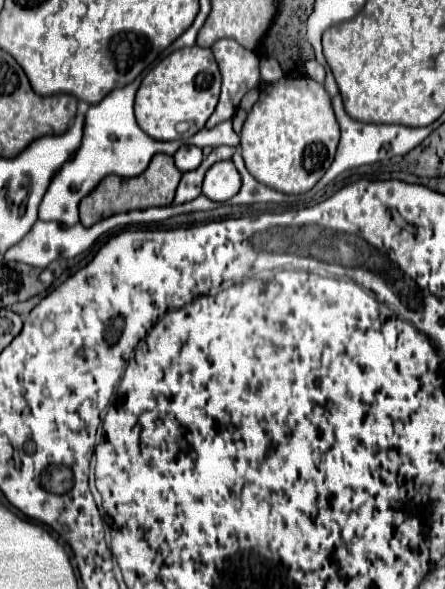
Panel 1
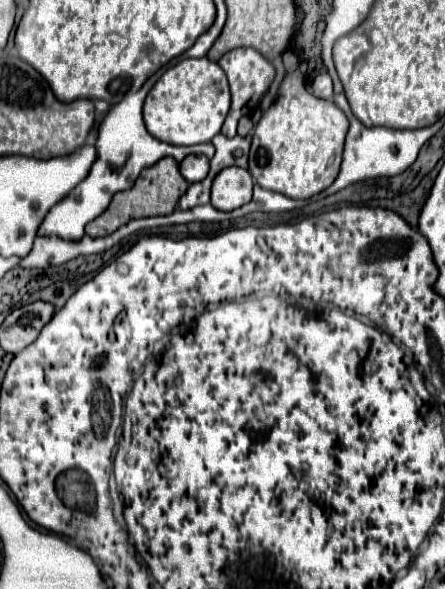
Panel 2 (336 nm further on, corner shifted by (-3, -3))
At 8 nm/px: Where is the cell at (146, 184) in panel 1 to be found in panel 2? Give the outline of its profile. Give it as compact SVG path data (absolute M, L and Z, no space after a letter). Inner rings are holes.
M162 158L160 162L156 162L154 166L142 170L142 174L138 176L136 184L126 190L126 192L118 192L112 198L112 206L100 214L96 220L92 220L86 226L86 234L92 238L102 238L108 236L112 232L116 232L120 226L128 224L134 218L146 218L146 216L160 216L160 214L170 214L174 212L180 196L188 190L188 182L182 178L180 170L178 170L178 162L174 158Z

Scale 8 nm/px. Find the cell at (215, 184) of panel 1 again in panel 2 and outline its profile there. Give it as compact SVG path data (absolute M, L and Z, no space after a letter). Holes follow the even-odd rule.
M230 166L212 182L212 206L232 212L252 200L252 176L244 168Z

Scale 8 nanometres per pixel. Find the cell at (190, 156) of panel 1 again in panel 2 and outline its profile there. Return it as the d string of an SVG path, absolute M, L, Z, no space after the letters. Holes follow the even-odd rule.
M186 156L180 164L180 172L190 184L206 178L208 170L210 170L210 162L206 156Z

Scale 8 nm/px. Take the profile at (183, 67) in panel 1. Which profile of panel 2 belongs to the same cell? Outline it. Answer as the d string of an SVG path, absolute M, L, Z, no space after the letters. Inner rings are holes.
M186 58L168 68L144 102L148 132L168 144L192 146L210 142L222 128L230 108L230 90L224 70L208 58Z

